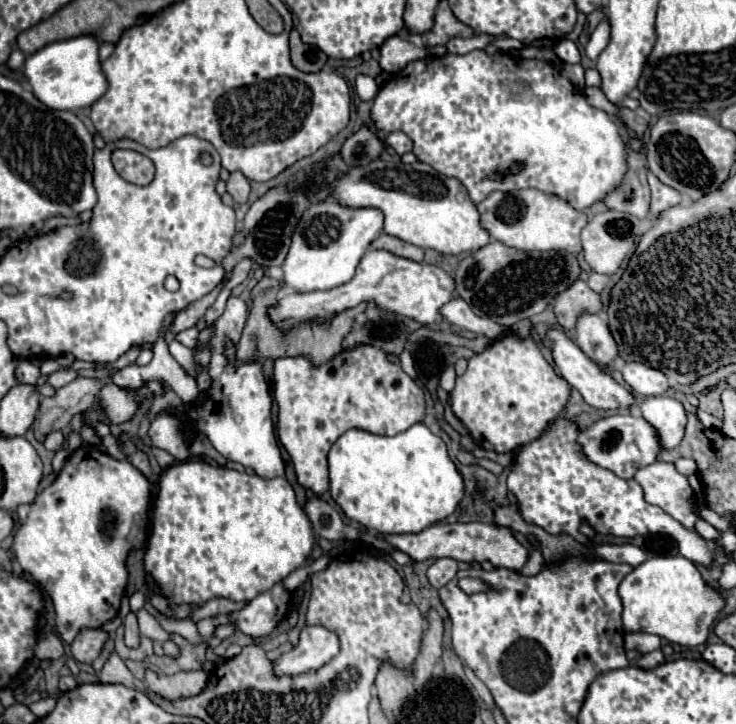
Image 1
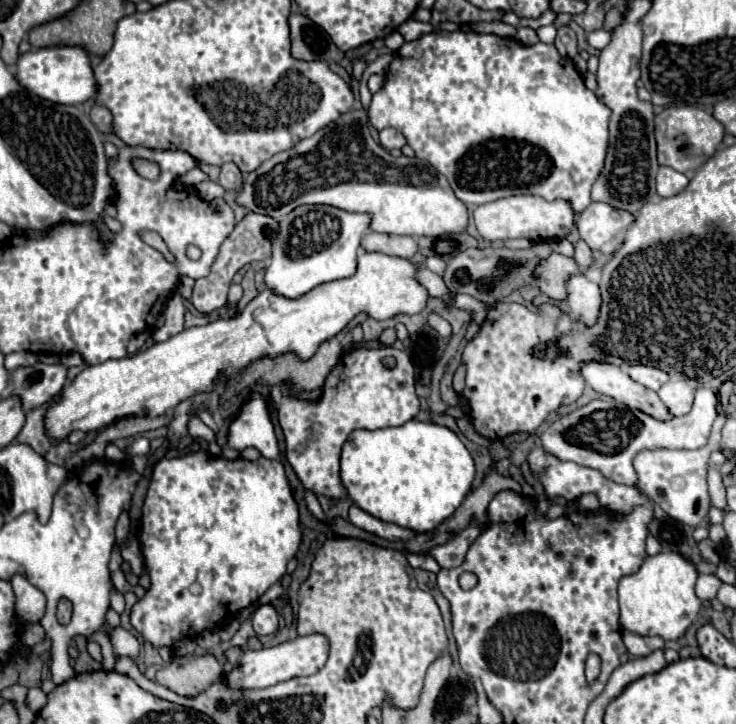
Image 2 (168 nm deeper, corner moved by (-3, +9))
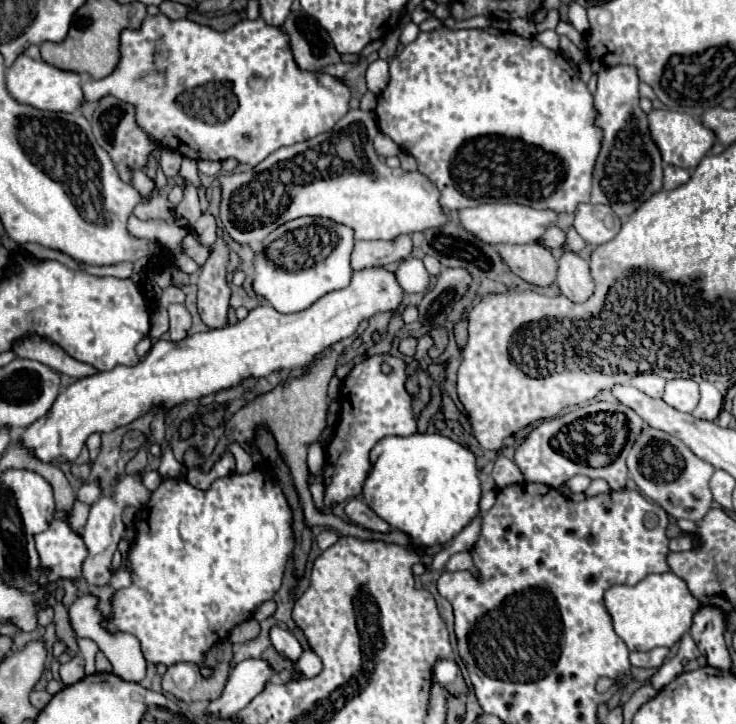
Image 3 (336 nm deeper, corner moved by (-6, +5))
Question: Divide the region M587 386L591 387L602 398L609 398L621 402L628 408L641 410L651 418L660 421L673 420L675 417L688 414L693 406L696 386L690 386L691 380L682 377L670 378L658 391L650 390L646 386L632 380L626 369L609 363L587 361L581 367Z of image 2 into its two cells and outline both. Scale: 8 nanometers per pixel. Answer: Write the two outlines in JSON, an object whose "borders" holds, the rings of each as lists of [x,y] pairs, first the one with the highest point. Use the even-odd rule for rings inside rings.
{"borders":[[[[587,361],[583,363],[581,371],[587,386],[598,396],[641,410],[656,420],[667,421],[675,418],[660,400],[657,391],[632,380],[626,369],[614,364]]],[[[670,378],[657,391],[660,400],[675,417],[684,416],[692,409],[696,386],[690,384],[692,382],[687,378]]]]}

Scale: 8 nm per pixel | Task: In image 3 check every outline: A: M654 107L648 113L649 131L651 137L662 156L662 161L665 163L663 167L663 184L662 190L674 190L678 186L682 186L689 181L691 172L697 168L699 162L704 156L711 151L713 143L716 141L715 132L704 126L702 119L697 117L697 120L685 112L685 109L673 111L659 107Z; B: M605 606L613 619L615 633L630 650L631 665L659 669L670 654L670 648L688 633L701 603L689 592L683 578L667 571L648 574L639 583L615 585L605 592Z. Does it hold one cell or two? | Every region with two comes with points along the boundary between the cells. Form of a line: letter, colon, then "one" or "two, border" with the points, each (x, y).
A: two, border (665, 164), (683, 167), (690, 172)
B: two, border (669, 649), (666, 646), (656, 646), (645, 650), (630, 651)

